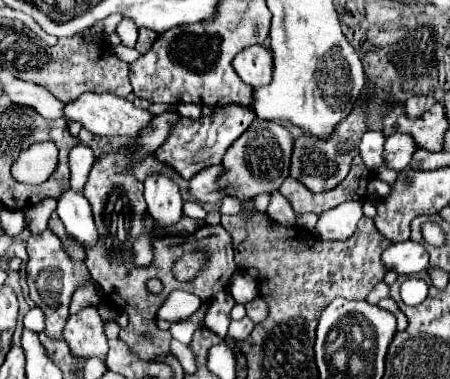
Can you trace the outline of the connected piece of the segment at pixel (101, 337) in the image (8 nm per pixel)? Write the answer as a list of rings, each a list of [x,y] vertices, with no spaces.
[[[87,307],[81,313],[71,315],[65,325],[63,339],[75,357],[99,357],[101,361],[107,357],[107,337],[103,333],[103,321],[97,307]]]

